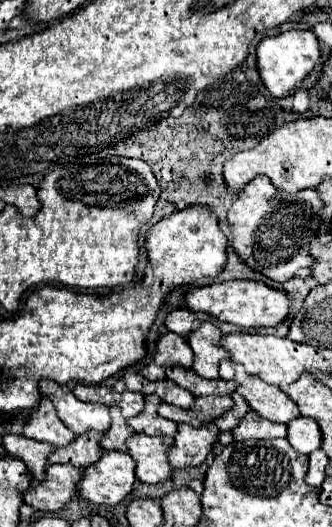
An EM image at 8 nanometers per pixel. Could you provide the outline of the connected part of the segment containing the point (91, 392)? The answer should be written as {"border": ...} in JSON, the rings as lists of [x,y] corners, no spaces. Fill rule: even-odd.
{"border":[[[79,383],[73,389],[73,393],[79,399],[83,399],[83,401],[103,401],[103,389],[101,389],[101,385],[83,385],[83,383]]]}

